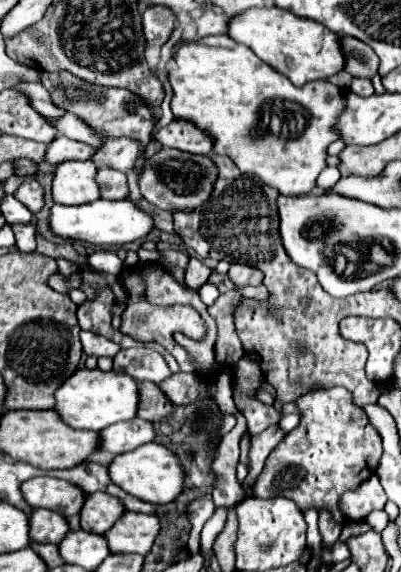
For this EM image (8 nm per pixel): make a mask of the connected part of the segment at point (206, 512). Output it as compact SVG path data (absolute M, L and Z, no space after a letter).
M200 498L196 502L192 502L188 506L188 518L190 518L190 524L192 524L192 532L190 532L190 552L198 552L198 546L200 546L200 532L202 532L202 526L206 524L206 520L214 514L214 504L212 504L212 498Z

